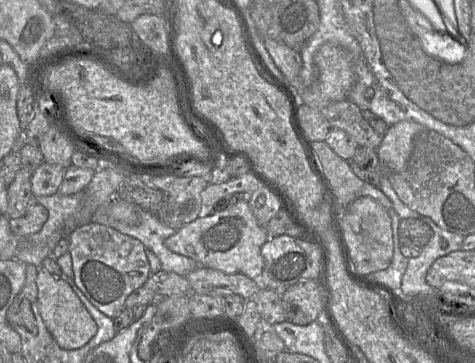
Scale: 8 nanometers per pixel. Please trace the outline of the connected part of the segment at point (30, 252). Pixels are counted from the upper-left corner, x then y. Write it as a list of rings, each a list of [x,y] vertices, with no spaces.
[[[83,191],[62,195],[59,192],[50,196],[33,196],[33,202],[43,205],[48,211],[48,219],[42,229],[20,241],[16,259],[41,267],[43,260],[50,256],[52,250],[62,237],[68,219],[78,211],[83,199]]]

